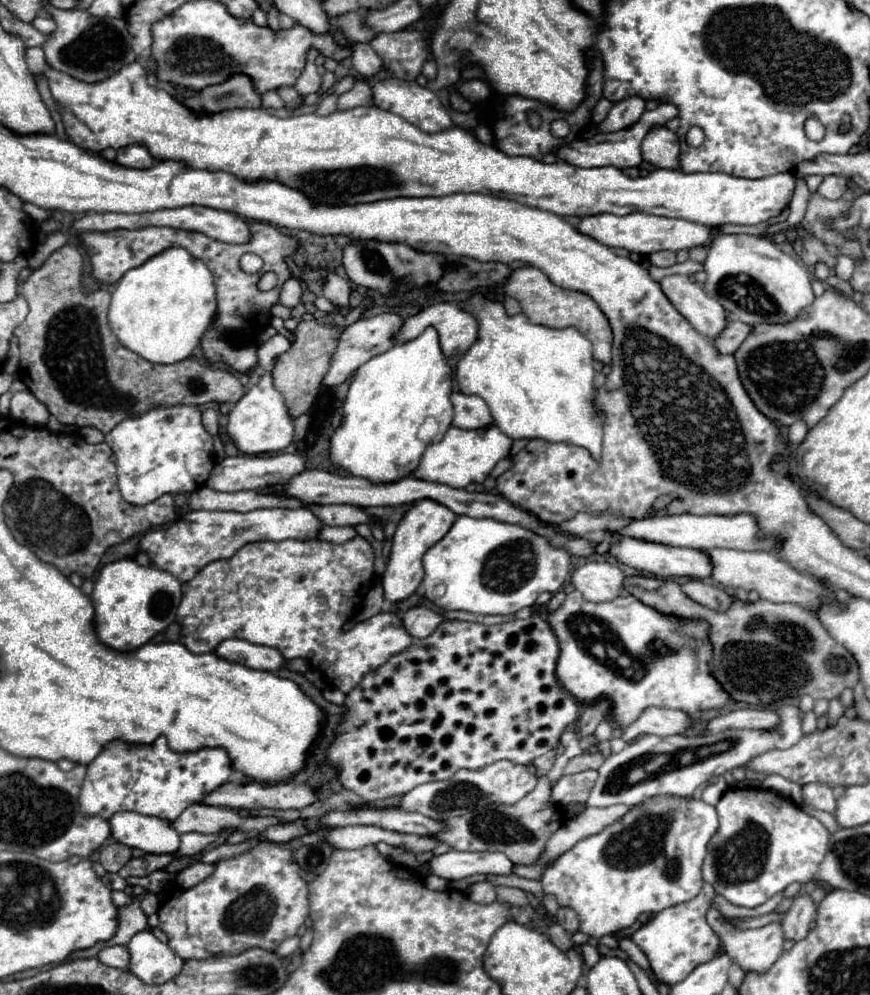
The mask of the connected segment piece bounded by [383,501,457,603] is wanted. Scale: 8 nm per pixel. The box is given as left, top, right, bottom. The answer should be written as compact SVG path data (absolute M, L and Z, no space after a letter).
M417 501L411 505L411 509L403 515L403 519L397 525L389 563L383 573L385 599L397 603L415 593L415 589L419 587L419 583L423 579L421 559L423 559L425 551L429 547L433 547L437 541L441 541L441 537L445 537L445 533L451 529L455 519L457 519L457 515L451 509L445 509L445 505L437 505L437 501Z

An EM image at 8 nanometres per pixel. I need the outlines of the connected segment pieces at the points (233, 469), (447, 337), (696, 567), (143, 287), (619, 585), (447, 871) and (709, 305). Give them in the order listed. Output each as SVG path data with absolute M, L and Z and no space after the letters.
M279 453L269 457L251 457L251 455L237 455L237 457L225 457L213 467L213 473L209 475L207 487L215 491L243 491L243 489L265 489L275 483L285 483L293 475L305 471L305 461L299 455L291 453Z
M433 303L417 315L405 319L401 329L395 333L395 341L411 341L419 337L427 327L437 329L445 357L465 353L477 339L477 321L469 311L455 303Z
M623 537L621 541L611 545L611 555L615 555L617 561L635 567L639 571L653 573L657 577L691 577L691 579L707 579L713 569L709 569L709 557L705 557L705 551L699 549L681 549L681 547L669 547L659 543L647 543L631 537Z
M171 247L163 253L151 257L141 267L135 267L127 271L113 291L113 299L109 305L109 325L115 333L115 337L125 345L129 351L137 353L139 357L145 357L149 363L161 363L171 365L177 361L185 361L185 357L191 357L193 349L199 345L201 335L209 327L215 315L215 283L211 271L201 263L199 259L193 259L185 249Z
M587 561L573 571L571 583L587 601L613 601L623 589L623 571L607 561Z
M449 851L445 855L435 855L429 861L431 873L449 881L459 881L469 875L513 875L513 861L503 853L461 853Z
M669 275L661 281L663 293L675 305L675 309L707 339L717 339L721 329L729 325L725 309L719 301L713 301L699 283L685 275Z

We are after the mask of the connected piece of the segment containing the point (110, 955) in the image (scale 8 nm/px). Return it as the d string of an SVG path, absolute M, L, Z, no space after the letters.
M107 947L99 953L99 961L103 961L109 967L117 967L117 969L129 969L129 951L125 947Z

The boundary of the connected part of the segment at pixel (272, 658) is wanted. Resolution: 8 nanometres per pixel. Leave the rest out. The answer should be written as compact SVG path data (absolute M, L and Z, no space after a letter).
M227 639L217 647L215 653L227 661L241 663L249 669L261 669L273 673L285 667L285 659L277 649L255 645L243 639Z

